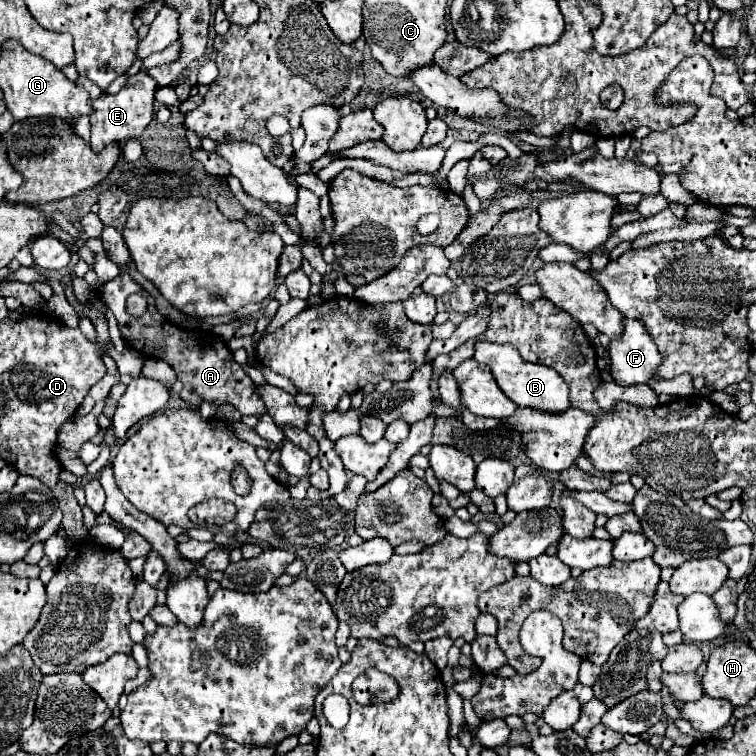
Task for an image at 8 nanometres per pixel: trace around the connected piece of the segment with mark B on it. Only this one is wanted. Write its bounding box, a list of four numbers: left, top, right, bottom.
[474,340,572,412]

